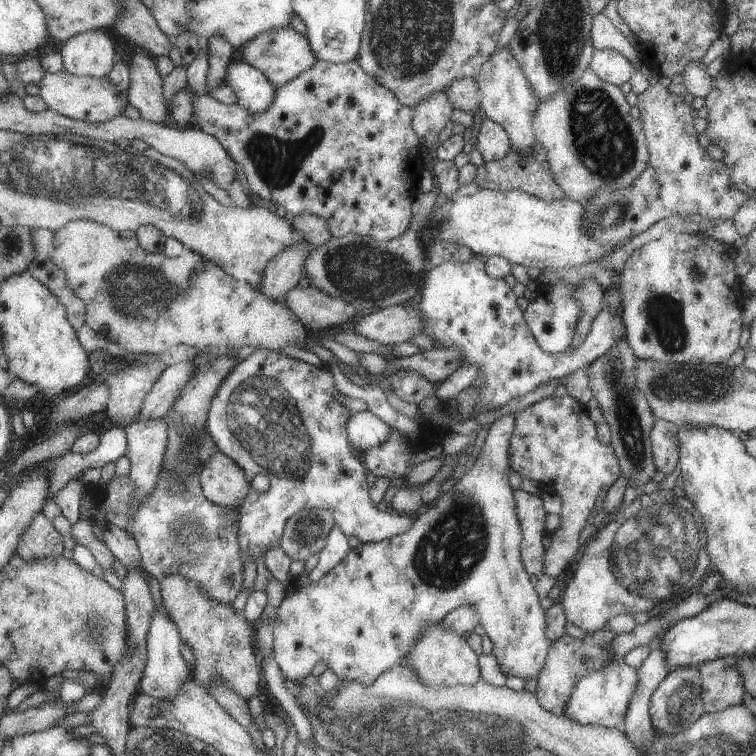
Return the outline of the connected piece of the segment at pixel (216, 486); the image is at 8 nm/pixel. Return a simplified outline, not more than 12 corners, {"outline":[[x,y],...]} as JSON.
{"outline":[[220,451],[197,472],[204,496],[230,510],[251,490]]}

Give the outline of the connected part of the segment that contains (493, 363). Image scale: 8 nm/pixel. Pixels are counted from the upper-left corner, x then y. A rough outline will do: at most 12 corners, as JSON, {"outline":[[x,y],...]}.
{"outline":[[481,258],[430,266],[415,308],[481,388],[469,419],[624,338],[602,303],[577,348],[545,353]]}

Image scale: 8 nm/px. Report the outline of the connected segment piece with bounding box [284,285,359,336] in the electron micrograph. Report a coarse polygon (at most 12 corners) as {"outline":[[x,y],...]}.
{"outline":[[311,285],[284,299],[310,336],[359,315]]}

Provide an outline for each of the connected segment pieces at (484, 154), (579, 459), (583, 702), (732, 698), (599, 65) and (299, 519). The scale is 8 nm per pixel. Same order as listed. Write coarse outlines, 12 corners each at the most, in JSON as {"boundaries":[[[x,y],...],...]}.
{"boundaries":[[[483,120],[474,146],[484,162],[510,150],[503,128]],[[569,395],[514,414],[512,470],[561,499],[544,574],[579,550],[615,450]],[[608,663],[577,680],[562,716],[620,728],[636,670]],[[734,658],[697,667],[704,713],[742,704]],[[612,49],[594,51],[588,68],[617,87],[633,74],[631,62]],[[298,511],[278,546],[291,561],[319,553],[333,512]]]}

